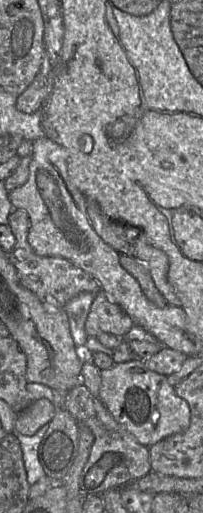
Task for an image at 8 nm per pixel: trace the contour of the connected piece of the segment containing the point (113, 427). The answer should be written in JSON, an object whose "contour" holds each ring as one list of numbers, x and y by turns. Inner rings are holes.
{"contour":[[84,384,69,390,64,406,79,425,85,425,94,434,89,458,79,479,83,496,101,495,112,488,122,488,152,472,149,447,140,444,124,426,118,423,98,396,94,396]]}

